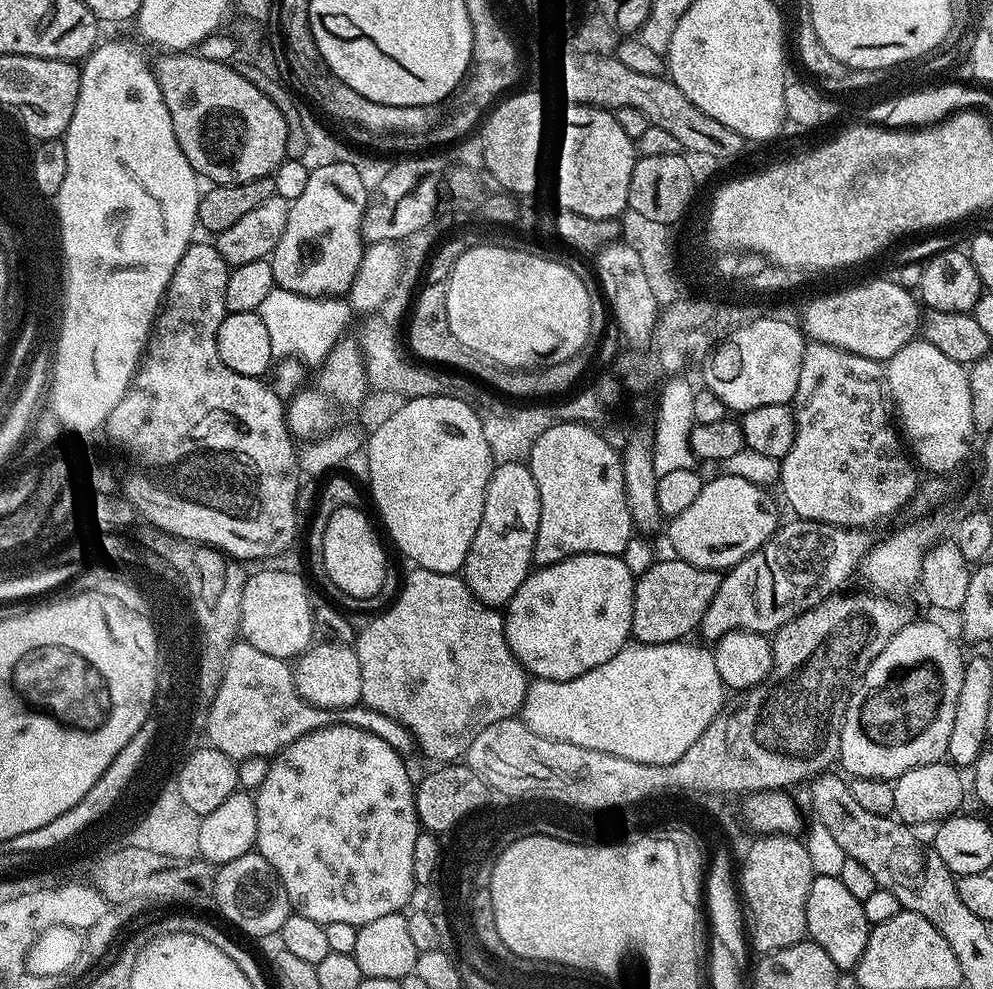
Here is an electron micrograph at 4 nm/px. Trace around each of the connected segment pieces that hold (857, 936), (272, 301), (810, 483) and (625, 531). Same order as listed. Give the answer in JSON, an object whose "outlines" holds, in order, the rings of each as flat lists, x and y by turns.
{"outlines":[[[817,875,813,879,806,902,806,926,808,936,815,944,822,946,826,954,830,954,838,970,855,969,866,950,870,925,864,913,863,903,854,898,854,894,846,890,846,886,842,886,839,875]],[[277,287,266,294,258,311,270,334,273,357,291,358,305,366,321,365,332,347,345,335,344,327,354,319,354,311,347,299,303,296]],[[815,342,805,343,804,353,802,354,802,374,798,374,798,390,796,391,796,397,791,400,790,404,794,409,796,418,796,437,790,446,790,450,780,461,778,488,784,491,785,502,796,511,793,513,799,519,833,524,839,528,868,530,871,529,871,524,880,524,883,520,898,515,903,508,907,509,911,505,912,498,918,491,918,483,916,484,918,468,913,457,906,451,905,445,902,443,901,433,894,423,894,416,890,411,889,401,886,399,886,368,881,361,864,358,853,352,842,350,838,346,817,344]],[[555,422,532,444,526,463,534,474,540,499,538,534,534,542,533,565,543,566,578,554,610,554,619,556,626,550,626,542,634,535,627,494,624,489,621,453,604,434,596,433,587,423]]]}

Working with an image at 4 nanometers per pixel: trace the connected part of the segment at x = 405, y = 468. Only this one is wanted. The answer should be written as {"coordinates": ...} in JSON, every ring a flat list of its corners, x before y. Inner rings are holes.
{"coordinates":[[455,394,446,396,414,396,403,401,401,408,396,408,376,429,372,432,372,437,367,437,366,452,368,448,368,484,372,487,372,500,376,503,376,508,380,511,380,516,384,519,383,531,388,531,387,539,400,547,400,552,404,556,409,556,415,567,434,570,435,572,459,573,466,562,466,554,470,550,470,542,474,542,474,534,478,534,478,526,482,522,482,510,486,502,486,486,492,477,494,459,490,446,487,445,486,437,483,433,481,413,464,400,459,400]]}

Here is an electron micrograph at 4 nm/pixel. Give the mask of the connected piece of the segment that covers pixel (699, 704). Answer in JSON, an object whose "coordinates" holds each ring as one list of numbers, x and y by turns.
{"coordinates":[[688,642,675,644,625,644,610,662,602,662,602,666,594,666,594,670,586,670,578,678,569,680,537,680,533,679,528,688,522,709,524,724,534,734,542,734,542,738,550,738,558,742,570,742,574,746,586,746,590,750,602,750,606,754,618,754,618,758,626,758,630,762,646,762,647,764,669,764,694,742,714,722,714,718,726,706,726,689,718,674,718,666,714,666,714,658,709,649]]}

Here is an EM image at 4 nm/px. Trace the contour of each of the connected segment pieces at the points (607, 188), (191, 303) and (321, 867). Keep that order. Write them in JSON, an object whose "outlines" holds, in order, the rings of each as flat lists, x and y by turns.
{"outlines":[[[590,104,565,107,564,129,560,132,560,149,556,152,556,200,560,208,595,220,619,217,629,207,632,196,632,175,638,159,638,148,622,128,615,111,593,108]],[[193,242,186,254,182,254,182,262,178,262,178,270,174,270,163,305,152,325,146,355,122,402,110,410,106,428,107,431,117,432,119,444,123,441,136,446,144,443,144,456,148,458,174,455,178,450,174,444,175,436,190,434,192,443,247,453,259,465,260,472,272,472,272,476,292,476,298,467,298,448,295,448,294,437,288,430,286,404,281,393,275,387,268,385,267,388,263,379,230,370,218,354,216,335,226,315,224,295,229,271,230,264,224,260,215,243]],[[332,722,326,728,308,732,271,761,265,781,254,792,258,814,255,851,260,852,262,858,266,858,266,862,270,862,270,866,278,874,295,911,301,912,306,918,314,918,314,922,323,925,330,922,350,922,359,926,366,922,374,922,374,918,382,918,385,914,404,912,408,908,406,906,412,900,412,891,417,891,418,888,414,878,414,842,420,836,422,829,416,813,414,776,412,780,404,764,407,764,405,757,395,752,378,734,343,722,337,722,337,724]]]}

